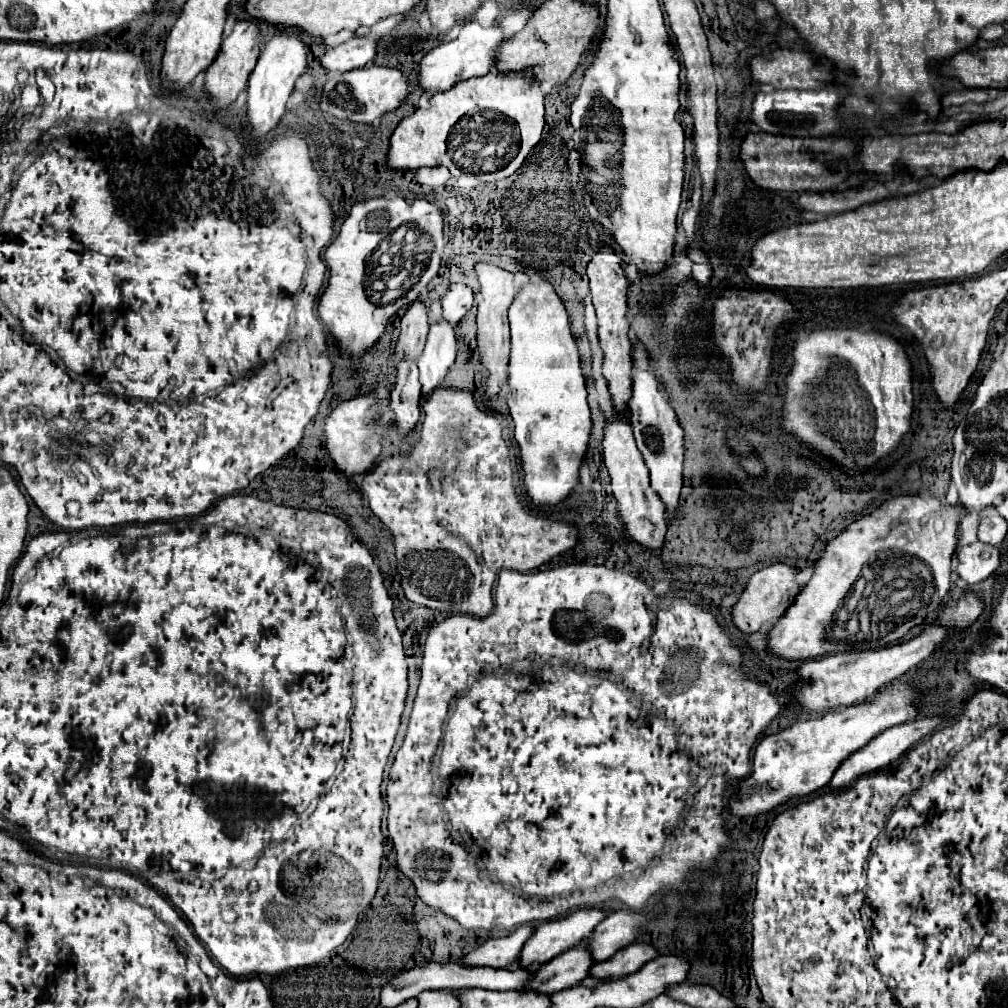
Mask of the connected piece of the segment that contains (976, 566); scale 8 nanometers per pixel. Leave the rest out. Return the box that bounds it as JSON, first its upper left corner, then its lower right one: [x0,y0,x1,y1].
[956,542,1000,586]

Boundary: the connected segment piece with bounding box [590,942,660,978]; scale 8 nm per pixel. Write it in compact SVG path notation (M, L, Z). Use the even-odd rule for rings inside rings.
M632 942L630 946L618 950L612 958L592 966L590 974L598 978L622 978L640 970L642 964L660 956L660 950L648 942Z

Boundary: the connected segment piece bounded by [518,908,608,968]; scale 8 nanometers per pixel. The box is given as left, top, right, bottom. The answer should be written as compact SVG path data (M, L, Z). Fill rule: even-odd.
M578 908L570 916L538 924L530 942L520 952L518 962L522 966L538 966L562 954L564 950L578 946L582 940L590 938L594 928L608 916L608 910L600 908Z

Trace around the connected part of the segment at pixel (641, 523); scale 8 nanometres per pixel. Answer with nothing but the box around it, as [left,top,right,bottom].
[604,414,666,556]

